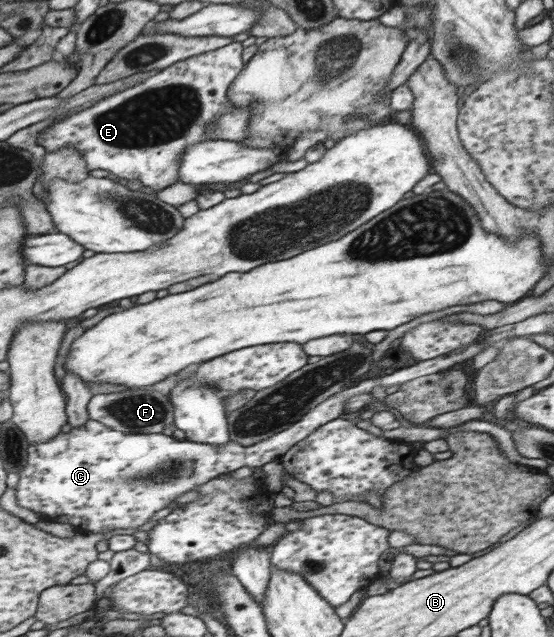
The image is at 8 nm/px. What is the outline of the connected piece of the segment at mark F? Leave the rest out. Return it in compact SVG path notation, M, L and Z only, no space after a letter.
M130 389L116 394L95 394L88 403L88 416L123 434L155 434L174 426L174 405L168 396L146 389Z

